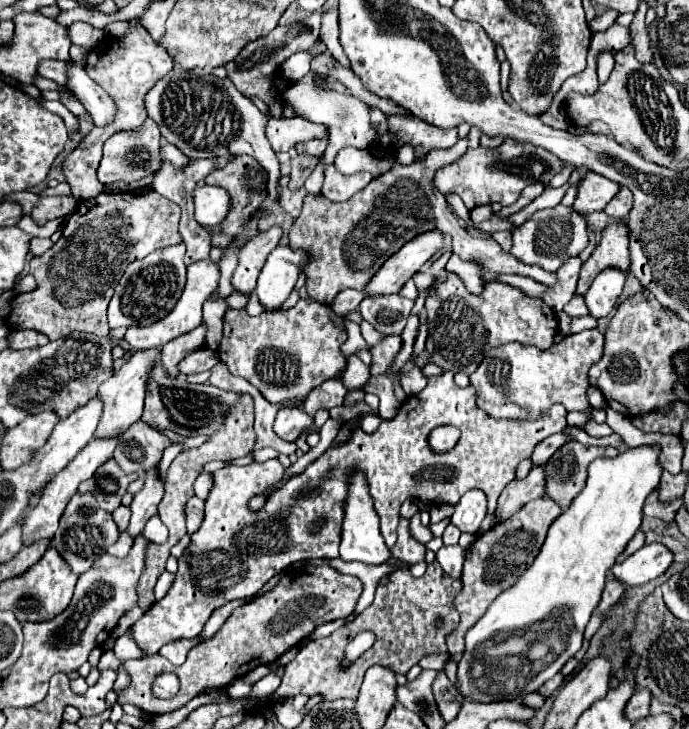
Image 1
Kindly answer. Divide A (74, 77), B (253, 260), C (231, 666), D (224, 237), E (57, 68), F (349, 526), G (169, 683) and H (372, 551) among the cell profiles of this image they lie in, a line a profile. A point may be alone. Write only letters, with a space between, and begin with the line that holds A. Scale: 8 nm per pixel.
A
B
C
D
E
F H
G

